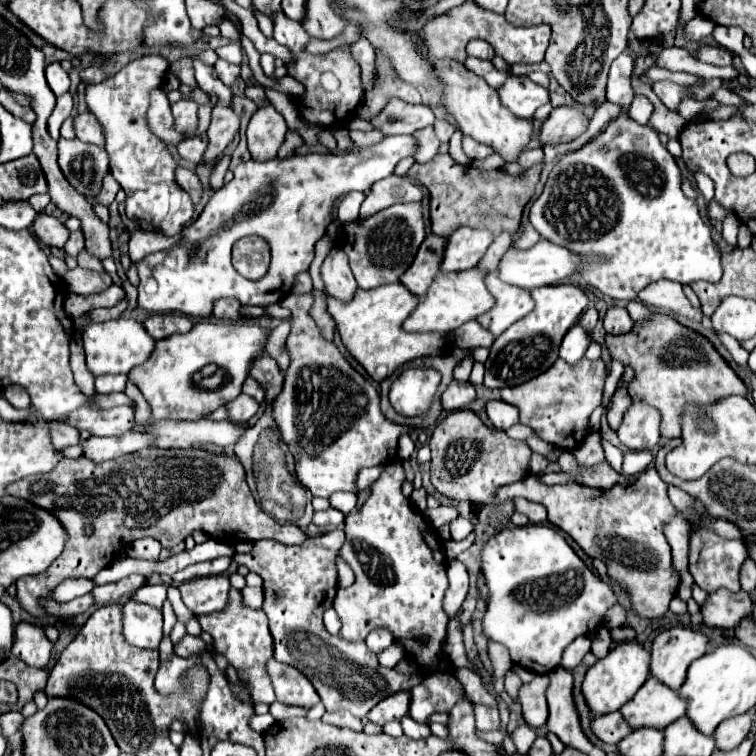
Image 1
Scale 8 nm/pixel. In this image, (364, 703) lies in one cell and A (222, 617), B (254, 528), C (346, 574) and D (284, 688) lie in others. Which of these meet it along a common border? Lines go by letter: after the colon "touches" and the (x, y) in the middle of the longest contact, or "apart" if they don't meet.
A: touches (269, 631)
B: touches (281, 542)
C: touches (336, 572)
D: touches (301, 673)

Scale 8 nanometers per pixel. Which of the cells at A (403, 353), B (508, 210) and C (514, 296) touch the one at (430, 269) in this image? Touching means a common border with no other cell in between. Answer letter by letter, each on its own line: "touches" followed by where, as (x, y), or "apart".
A: touches (409, 290)
B: touches (438, 234)
C: apart

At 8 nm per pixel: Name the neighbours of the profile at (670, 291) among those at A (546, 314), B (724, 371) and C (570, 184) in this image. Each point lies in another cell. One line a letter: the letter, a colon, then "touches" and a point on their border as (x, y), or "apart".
A: apart
B: touches (661, 311)
C: touches (656, 281)

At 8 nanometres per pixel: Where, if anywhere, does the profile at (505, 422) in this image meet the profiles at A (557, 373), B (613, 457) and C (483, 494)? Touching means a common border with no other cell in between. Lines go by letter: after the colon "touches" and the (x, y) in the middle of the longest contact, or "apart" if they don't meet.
A: touches (514, 406)
B: apart
C: touches (499, 428)

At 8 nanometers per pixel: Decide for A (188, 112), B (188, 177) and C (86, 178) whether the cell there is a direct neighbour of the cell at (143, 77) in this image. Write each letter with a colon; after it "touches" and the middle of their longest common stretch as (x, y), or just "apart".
A: apart
B: touches (182, 187)
C: touches (108, 159)

